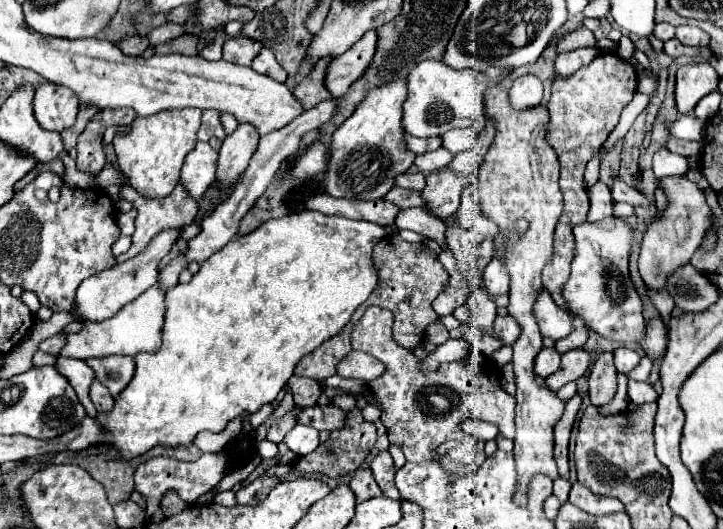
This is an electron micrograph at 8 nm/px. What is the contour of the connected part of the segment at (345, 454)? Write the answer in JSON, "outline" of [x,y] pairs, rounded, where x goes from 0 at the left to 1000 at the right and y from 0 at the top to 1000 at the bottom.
{"outline":[[[490,771],[481,779],[481,794],[479,794],[479,805],[473,813],[459,817],[456,828],[451,836],[445,836],[432,858],[415,866],[412,892],[443,892],[443,896],[451,896],[456,904],[470,904],[470,900],[487,896],[501,881],[501,873],[506,870],[506,862],[512,858],[517,839],[520,839],[517,802],[506,798],[501,790],[501,779],[495,771]]]}

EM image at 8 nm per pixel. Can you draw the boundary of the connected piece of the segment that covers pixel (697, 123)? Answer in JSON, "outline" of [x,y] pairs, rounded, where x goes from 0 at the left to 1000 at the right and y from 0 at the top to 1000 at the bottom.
{"outline":[[[941,219],[924,242],[927,261],[938,265],[971,265],[974,261],[974,227],[960,219]]]}

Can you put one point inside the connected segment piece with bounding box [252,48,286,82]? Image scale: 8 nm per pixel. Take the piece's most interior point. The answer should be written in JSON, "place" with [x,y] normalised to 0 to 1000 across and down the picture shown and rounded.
{"place":[367,119]}

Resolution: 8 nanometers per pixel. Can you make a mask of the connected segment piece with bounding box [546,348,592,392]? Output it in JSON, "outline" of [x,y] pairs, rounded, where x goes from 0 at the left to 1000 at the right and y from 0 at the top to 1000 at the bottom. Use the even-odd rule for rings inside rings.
{"outline":[[[808,658],[783,665],[777,673],[777,692],[772,696],[772,703],[766,703],[763,711],[758,711],[755,730],[769,741],[772,733],[777,733],[780,726],[786,726],[788,718],[799,718],[813,699],[816,677],[819,677],[819,669],[813,662],[808,662]]]}

